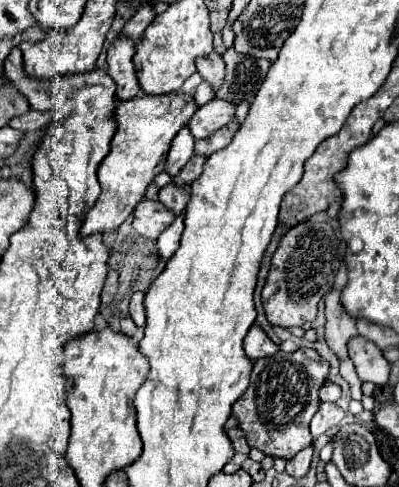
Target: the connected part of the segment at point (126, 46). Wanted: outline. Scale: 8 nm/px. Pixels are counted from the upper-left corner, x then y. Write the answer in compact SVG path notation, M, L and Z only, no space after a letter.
M119 35L107 49L107 65L109 65L107 73L117 85L119 101L127 101L135 97L139 91L139 83L133 67L133 53L135 53L135 43L125 35Z

